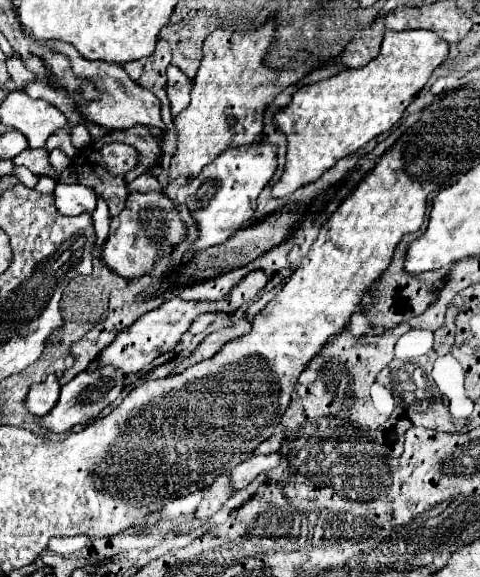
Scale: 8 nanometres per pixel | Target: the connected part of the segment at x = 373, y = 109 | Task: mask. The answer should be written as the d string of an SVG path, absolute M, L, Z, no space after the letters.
M387 31L379 57L365 67L343 69L329 79L299 87L291 105L275 115L275 123L287 135L287 163L283 177L273 185L273 195L285 197L295 189L313 183L339 159L389 131L427 85L431 73L445 63L447 55L449 43L435 35L435 31Z

